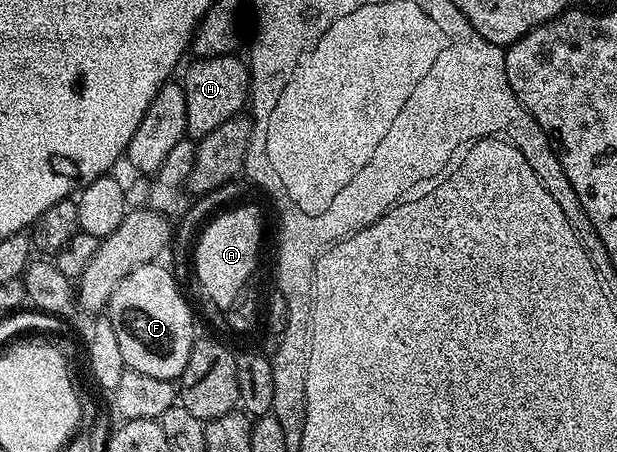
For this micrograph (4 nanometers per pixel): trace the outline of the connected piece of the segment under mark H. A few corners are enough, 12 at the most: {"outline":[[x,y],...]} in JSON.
{"outline":[[235,54],[197,58],[182,78],[187,134],[241,114],[250,71]]}

